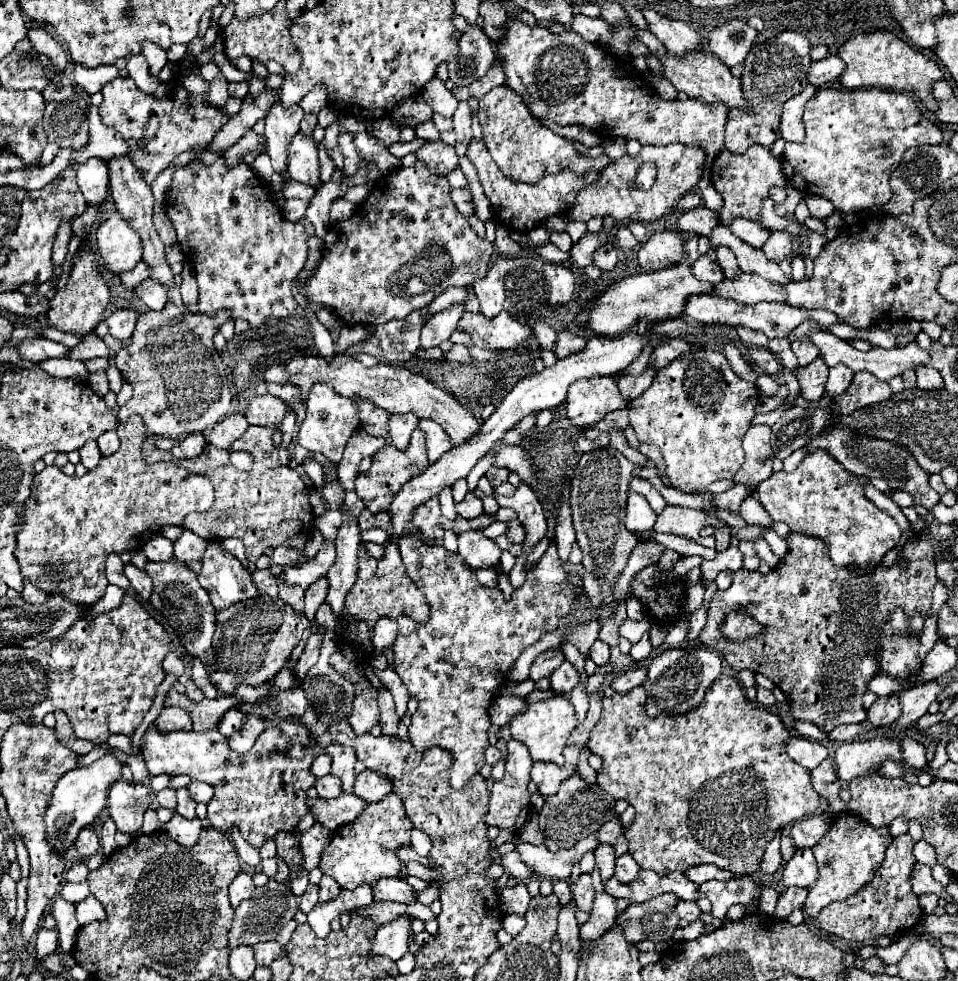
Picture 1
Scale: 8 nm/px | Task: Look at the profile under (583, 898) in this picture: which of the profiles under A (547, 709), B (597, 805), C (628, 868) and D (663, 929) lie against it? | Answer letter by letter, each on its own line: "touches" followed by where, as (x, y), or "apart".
A: apart
B: apart
C: apart
D: apart

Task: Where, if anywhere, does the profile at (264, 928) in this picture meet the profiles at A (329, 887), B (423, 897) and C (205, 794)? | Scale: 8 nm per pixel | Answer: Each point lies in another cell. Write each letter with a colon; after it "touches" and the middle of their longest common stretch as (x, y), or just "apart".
A: apart
B: apart
C: apart

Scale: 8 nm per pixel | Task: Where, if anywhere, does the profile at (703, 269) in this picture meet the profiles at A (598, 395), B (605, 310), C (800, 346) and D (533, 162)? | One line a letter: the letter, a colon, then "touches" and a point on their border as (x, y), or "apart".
A: apart
B: touches (696, 277)
C: apart
D: apart

